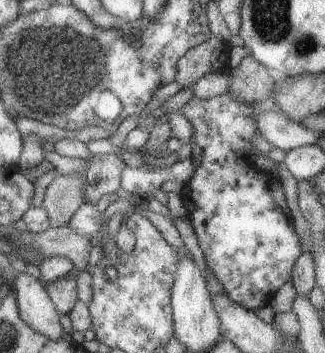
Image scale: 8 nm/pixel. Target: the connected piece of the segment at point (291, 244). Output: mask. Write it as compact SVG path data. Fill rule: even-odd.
M222 94L210 99L193 96L180 111L193 125L190 144L193 149L191 158L195 163L195 173L183 185L180 197L207 267L235 303L254 312L258 307L271 304L275 291L291 280L295 262L302 255L302 245L295 232L293 215L287 206L282 184L275 175L265 172L263 162L249 152L251 145L259 139L255 110L230 94Z

